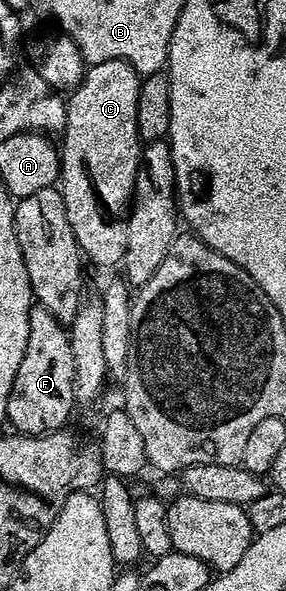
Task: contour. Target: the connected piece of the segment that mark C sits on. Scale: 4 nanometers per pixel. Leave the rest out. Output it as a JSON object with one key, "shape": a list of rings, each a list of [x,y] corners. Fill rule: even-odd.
{"shape":[[[103,60],[102,62],[92,63],[86,69],[83,80],[68,95],[65,104],[65,129],[63,137],[65,137],[65,147],[60,147],[61,156],[61,176],[59,179],[59,189],[65,207],[67,208],[67,220],[71,224],[71,232],[75,236],[78,248],[81,249],[82,255],[86,259],[89,258],[97,266],[117,266],[122,265],[125,257],[125,249],[127,248],[127,224],[129,223],[129,207],[133,201],[133,185],[135,184],[135,176],[139,168],[139,160],[141,159],[141,151],[143,143],[139,136],[139,124],[135,120],[135,108],[139,108],[139,88],[141,87],[142,75],[137,73],[137,69],[129,62],[123,60]]]}

